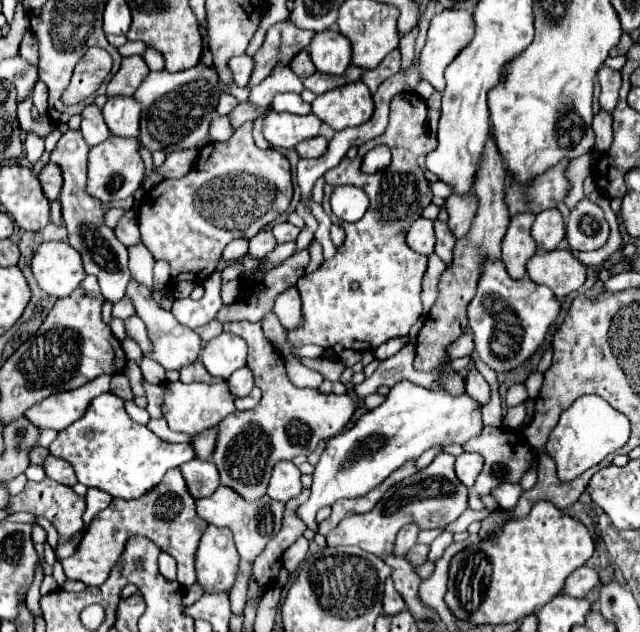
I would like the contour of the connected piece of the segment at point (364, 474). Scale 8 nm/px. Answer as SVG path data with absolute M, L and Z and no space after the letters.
M401 381L391 387L383 405L365 413L351 429L345 429L327 441L327 447L313 471L311 495L297 509L297 517L305 521L309 529L317 531L315 513L321 507L333 505L339 499L363 497L401 465L419 459L427 449L453 443L465 445L471 437L481 435L481 431L481 403L471 395L451 395L443 389L425 389L421 385Z

